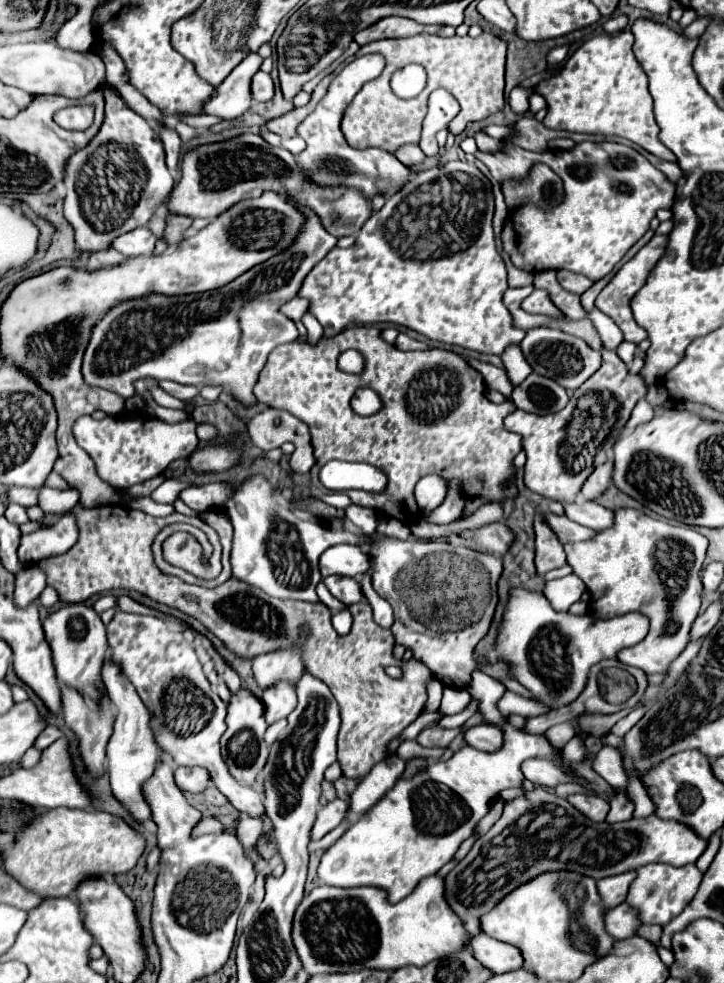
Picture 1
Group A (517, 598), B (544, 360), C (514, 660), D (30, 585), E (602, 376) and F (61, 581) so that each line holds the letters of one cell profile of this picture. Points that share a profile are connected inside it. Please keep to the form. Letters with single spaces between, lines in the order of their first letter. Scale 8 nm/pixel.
A C
B
D
E
F

